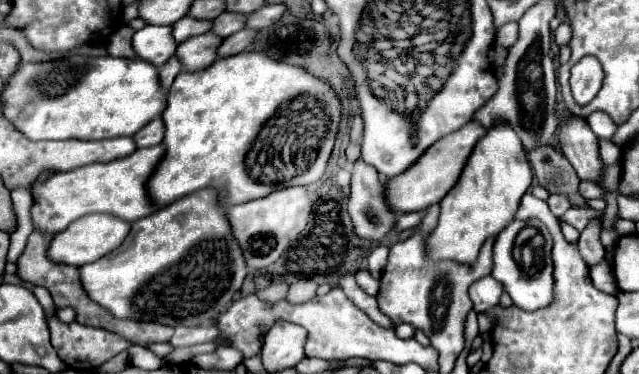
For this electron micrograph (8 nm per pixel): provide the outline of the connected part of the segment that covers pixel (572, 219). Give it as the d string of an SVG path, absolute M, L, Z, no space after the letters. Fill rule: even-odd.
M570 208L562 216L562 220L568 222L568 224L572 224L578 232L582 232L592 218L600 218L600 214L596 210L592 210L592 208Z

